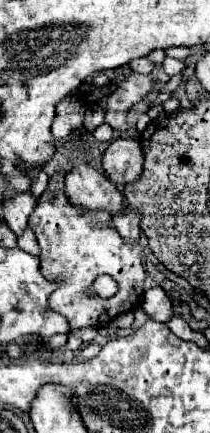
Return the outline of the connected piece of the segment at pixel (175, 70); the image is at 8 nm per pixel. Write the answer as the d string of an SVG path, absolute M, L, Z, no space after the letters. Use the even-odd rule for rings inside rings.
M165 58L165 62L163 62L163 68L165 68L165 72L167 72L169 76L175 76L175 74L181 74L181 72L187 68L187 64L185 64L183 60Z

